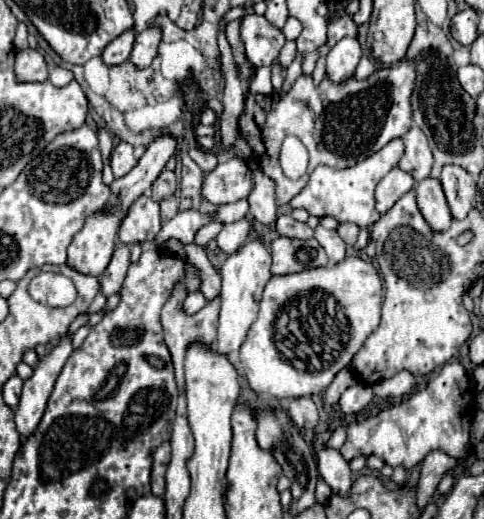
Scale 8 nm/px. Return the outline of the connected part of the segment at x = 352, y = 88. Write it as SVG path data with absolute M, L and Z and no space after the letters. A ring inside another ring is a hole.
M401 61L399 65L393 67L385 67L385 69L377 69L369 79L365 81L357 81L357 79L349 79L345 85L335 85L329 79L323 79L323 83L319 87L313 85L311 77L299 77L295 81L295 85L291 87L291 91L287 95L281 95L281 85L283 85L283 75L285 69L281 69L277 63L271 65L271 77L273 77L273 93L271 95L251 95L245 101L245 111L239 119L241 131L247 137L261 169L277 183L277 205L285 205L289 203L307 183L309 173L317 167L317 165L329 165L329 167L337 167L337 169L345 169L345 167L353 167L357 161L363 161L365 157L377 153L381 147L385 147L391 139L401 137L403 133L409 131L411 127L411 105L409 105L409 95L413 91L415 85L415 65L409 61ZM287 135L297 135L307 151L309 151L309 171L305 177L293 181L289 177L285 177L285 173L281 171L279 165L279 149L281 143Z

